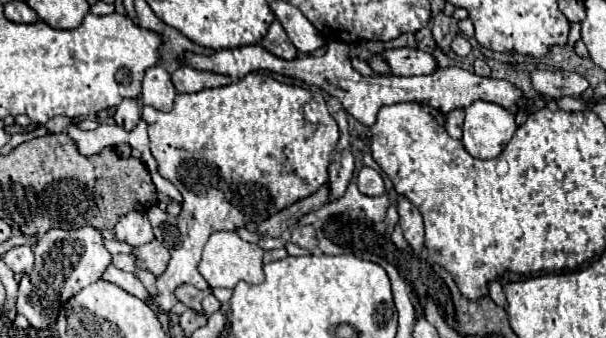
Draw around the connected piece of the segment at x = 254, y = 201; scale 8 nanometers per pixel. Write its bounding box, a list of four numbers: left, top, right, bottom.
[142,72,338,310]

